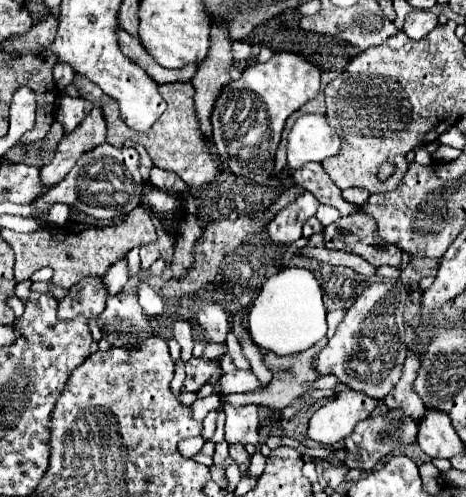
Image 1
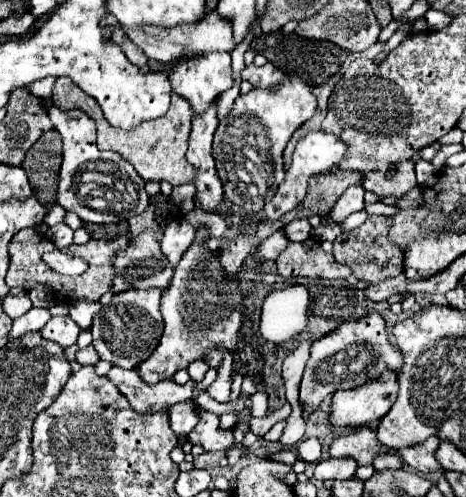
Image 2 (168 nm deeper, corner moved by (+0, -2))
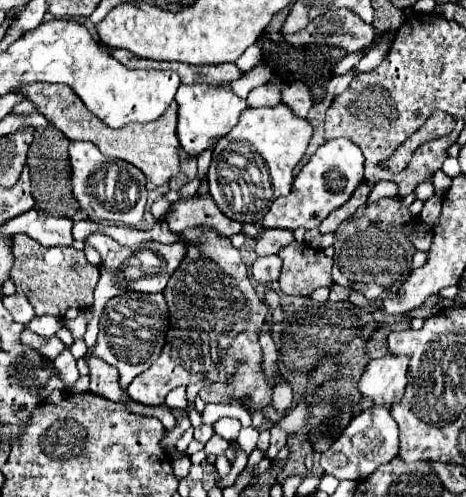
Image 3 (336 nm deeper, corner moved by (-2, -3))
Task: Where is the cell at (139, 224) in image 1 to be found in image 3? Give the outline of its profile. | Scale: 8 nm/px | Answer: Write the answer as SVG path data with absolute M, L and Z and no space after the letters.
M27 234L15 236L13 246L15 264L11 268L11 280L17 286L17 294L23 294L29 298L31 306L35 308L35 314L51 314L51 316L65 316L67 308L89 308L93 302L93 290L99 280L99 268L91 262L87 262L85 254L81 250L75 250L71 246L39 246L37 240L33 240Z

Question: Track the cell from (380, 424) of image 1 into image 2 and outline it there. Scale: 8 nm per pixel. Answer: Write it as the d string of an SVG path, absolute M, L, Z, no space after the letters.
M325 459L319 461L315 467L313 477L319 481L325 479L351 479L355 475L355 465L349 459Z

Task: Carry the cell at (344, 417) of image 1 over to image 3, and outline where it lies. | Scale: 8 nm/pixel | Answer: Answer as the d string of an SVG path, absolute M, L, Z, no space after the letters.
M385 354L383 358L371 360L357 384L361 398L369 398L375 406L387 408L399 402L407 386L407 360L407 356L395 354Z

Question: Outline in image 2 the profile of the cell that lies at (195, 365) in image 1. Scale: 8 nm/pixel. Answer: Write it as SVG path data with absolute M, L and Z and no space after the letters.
M113 367L105 377L115 383L119 393L129 401L131 409L137 413L157 413L179 401L191 399L193 389L197 387L197 383L193 381L185 385L177 385L175 381L145 385L137 371L123 371L117 367Z

